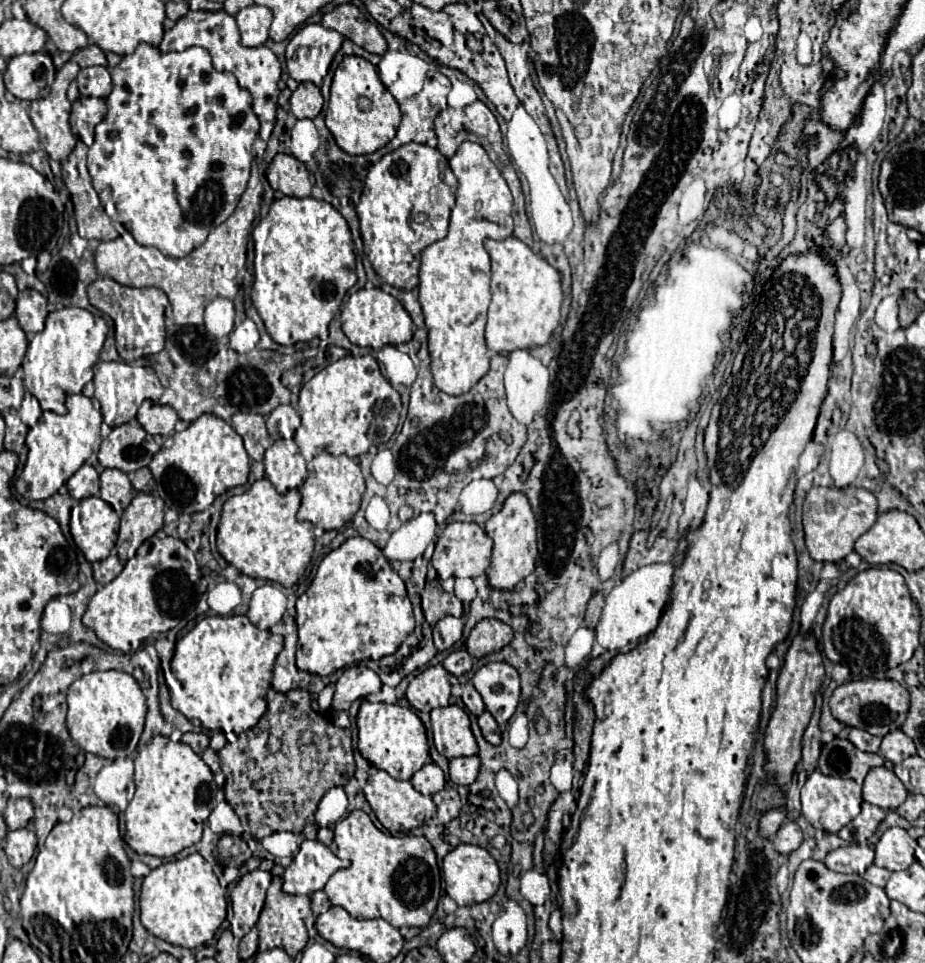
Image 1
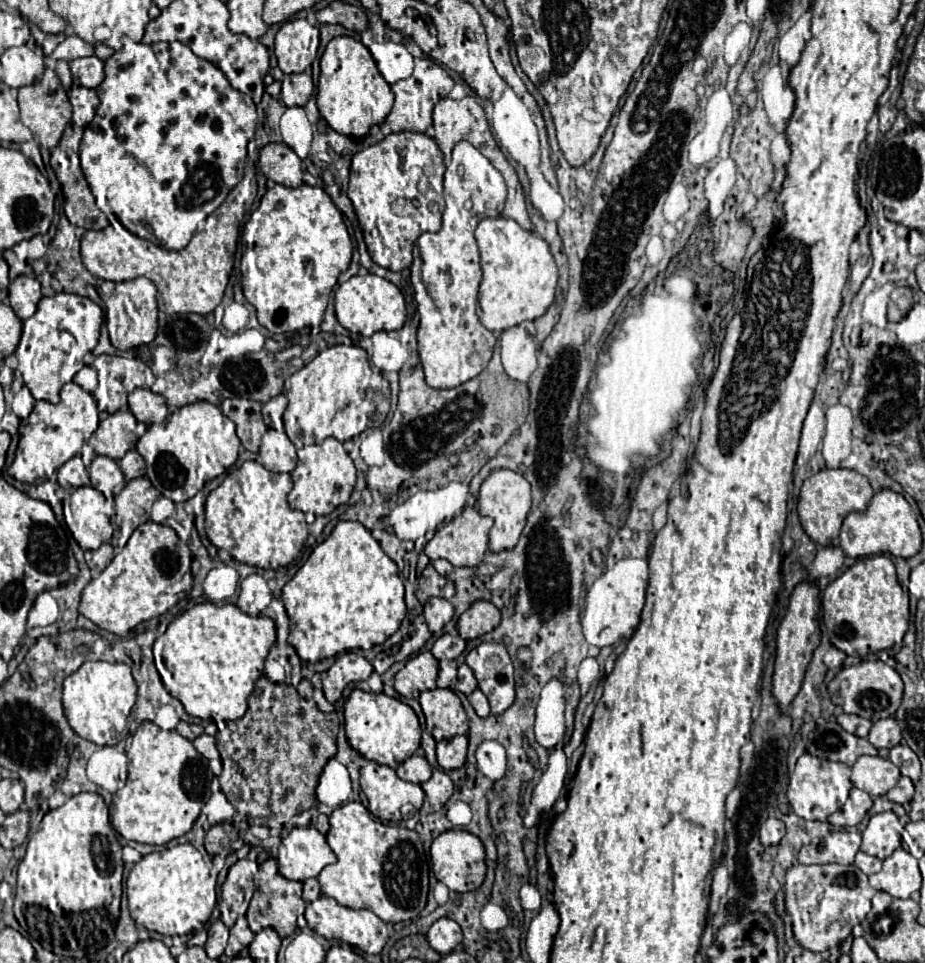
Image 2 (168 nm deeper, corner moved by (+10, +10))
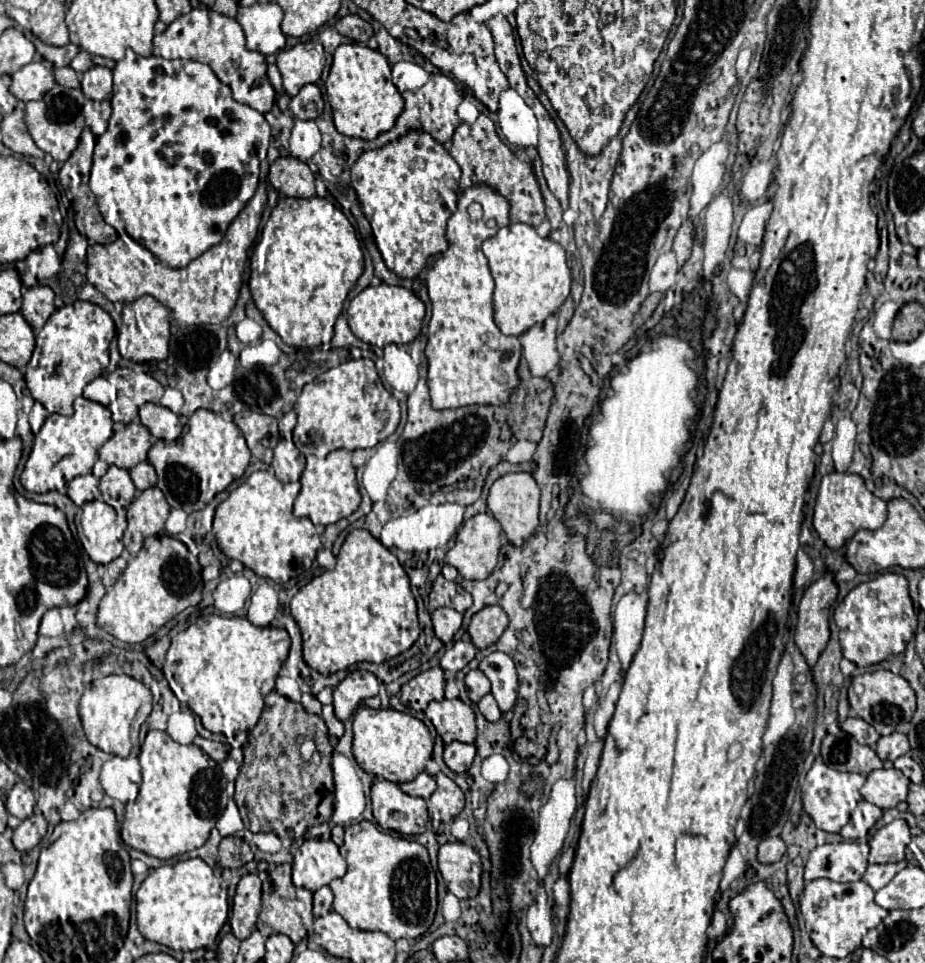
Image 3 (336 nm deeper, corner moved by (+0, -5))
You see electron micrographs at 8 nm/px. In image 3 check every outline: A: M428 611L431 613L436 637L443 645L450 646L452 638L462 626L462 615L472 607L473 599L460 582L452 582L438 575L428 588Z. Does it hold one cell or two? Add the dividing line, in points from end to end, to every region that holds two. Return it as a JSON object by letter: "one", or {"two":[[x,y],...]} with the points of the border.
{"A":{"two":[[431,613],[438,607],[443,606],[453,607],[462,613]]}}

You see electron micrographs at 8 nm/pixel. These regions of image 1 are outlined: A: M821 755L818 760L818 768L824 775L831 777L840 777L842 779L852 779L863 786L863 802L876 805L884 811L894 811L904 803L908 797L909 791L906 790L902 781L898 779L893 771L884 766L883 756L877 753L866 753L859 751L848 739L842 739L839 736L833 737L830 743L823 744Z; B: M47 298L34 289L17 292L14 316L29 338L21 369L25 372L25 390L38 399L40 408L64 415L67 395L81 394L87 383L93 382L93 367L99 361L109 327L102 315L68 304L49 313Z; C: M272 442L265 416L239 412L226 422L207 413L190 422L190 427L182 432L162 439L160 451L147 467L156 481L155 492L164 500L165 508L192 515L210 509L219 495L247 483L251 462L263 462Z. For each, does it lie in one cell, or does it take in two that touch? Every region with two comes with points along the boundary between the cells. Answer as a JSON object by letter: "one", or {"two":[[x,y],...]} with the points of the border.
{"A":{"two":[[883,766],[874,766],[865,775],[862,784]]},"B":{"two":[[49,313],[45,318],[43,328],[39,332],[28,335]]},"C":{"two":[[229,422],[231,428],[242,439],[246,454],[252,460]]}}

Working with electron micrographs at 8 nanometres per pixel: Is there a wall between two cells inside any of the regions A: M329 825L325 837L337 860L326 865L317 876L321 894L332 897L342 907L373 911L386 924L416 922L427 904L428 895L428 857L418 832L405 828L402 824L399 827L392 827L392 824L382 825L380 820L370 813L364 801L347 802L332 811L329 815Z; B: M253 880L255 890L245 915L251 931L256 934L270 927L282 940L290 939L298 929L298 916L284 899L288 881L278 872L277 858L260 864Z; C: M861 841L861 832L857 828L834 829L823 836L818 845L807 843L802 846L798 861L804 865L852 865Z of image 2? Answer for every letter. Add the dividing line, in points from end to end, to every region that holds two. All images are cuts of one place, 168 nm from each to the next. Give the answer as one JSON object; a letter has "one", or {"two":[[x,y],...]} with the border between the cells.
{"A":"one","B":"one","C":"one"}

